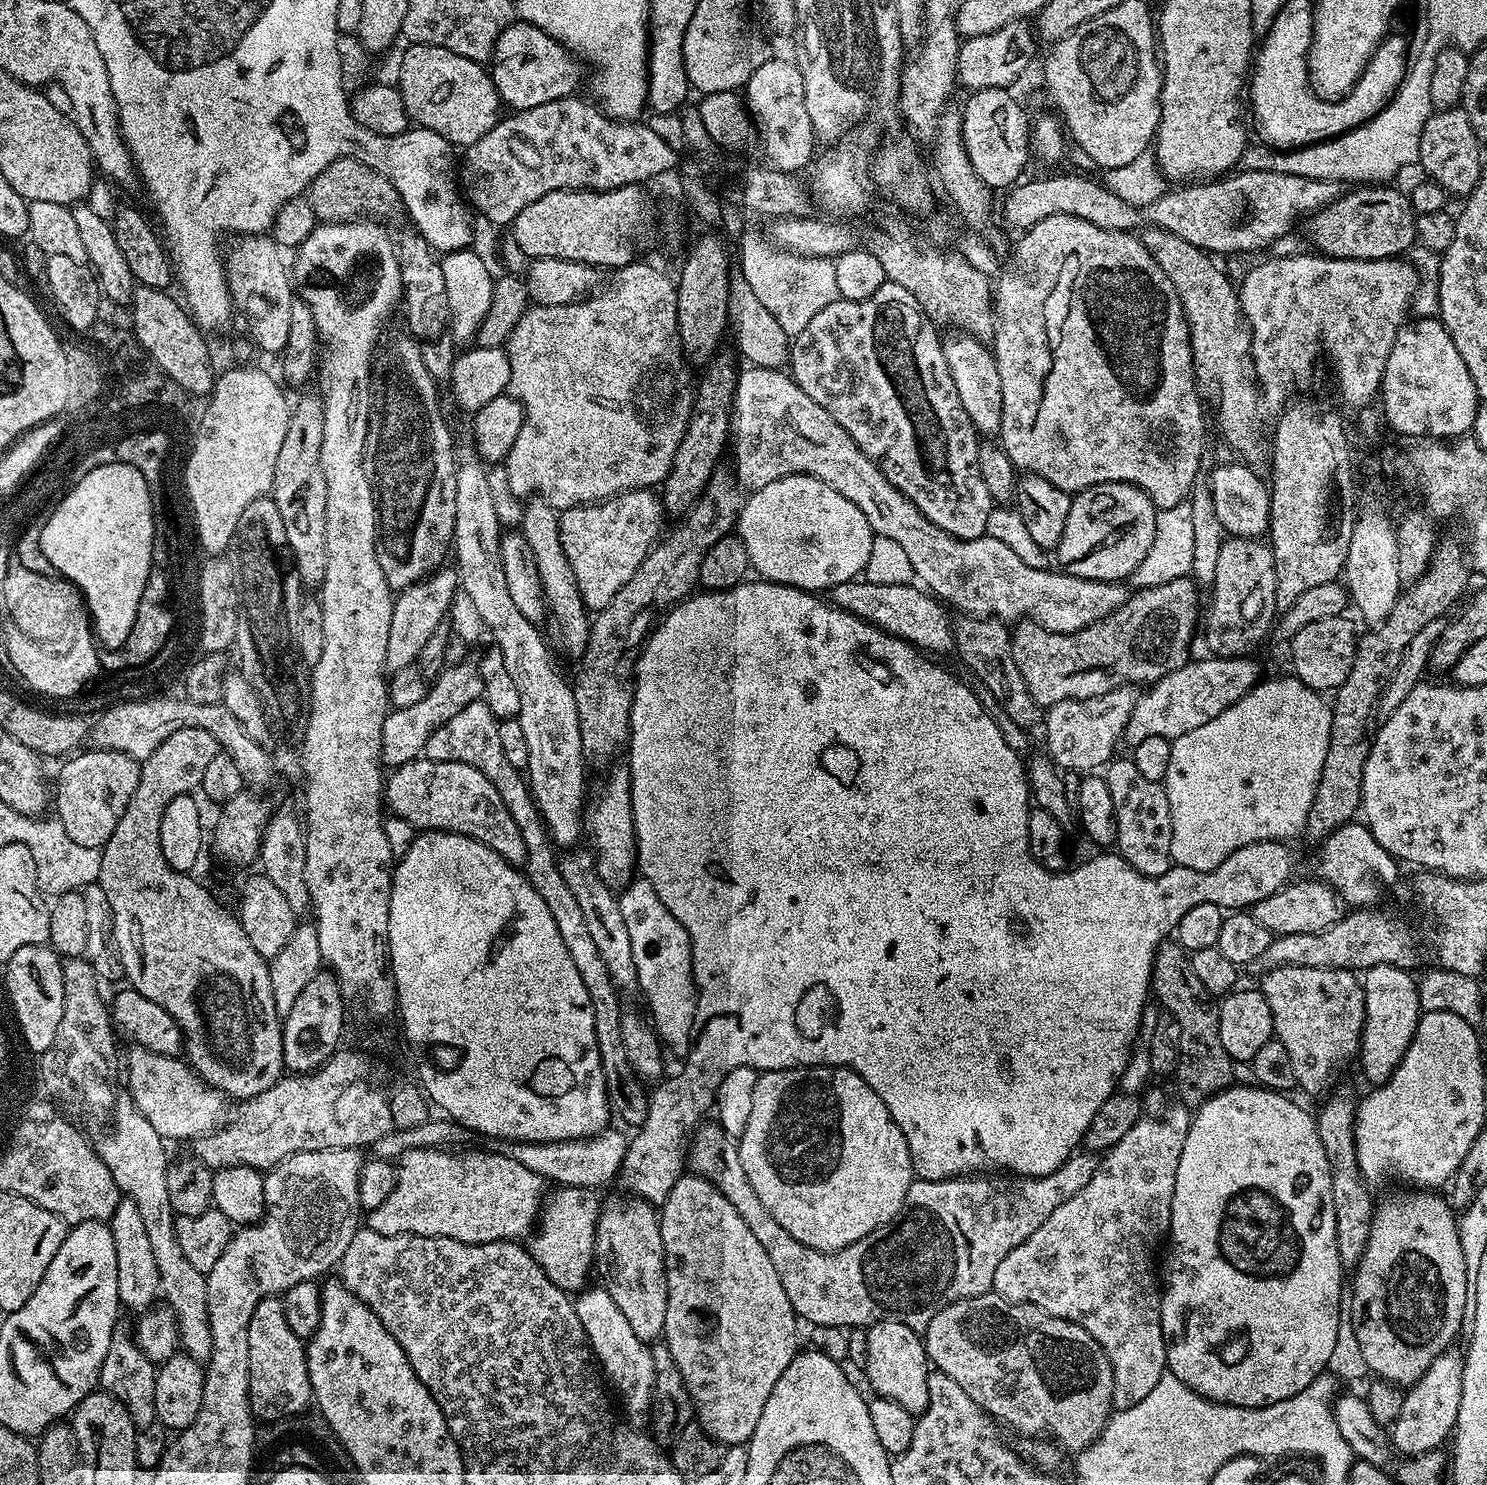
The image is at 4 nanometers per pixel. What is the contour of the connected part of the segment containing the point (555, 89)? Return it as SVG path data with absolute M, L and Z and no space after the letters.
M517 19L508 24L502 34L498 34L490 61L490 75L501 101L507 107L509 104L509 109L519 110L573 95L580 84L579 67L577 57L550 38L550 34Z

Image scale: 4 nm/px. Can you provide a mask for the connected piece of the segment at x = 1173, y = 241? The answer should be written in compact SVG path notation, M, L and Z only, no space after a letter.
M1149 227L1147 231L1142 236L1146 250L1150 258L1162 266L1166 278L1174 282L1184 317L1188 319L1192 365L1200 395L1212 397L1220 432L1225 442L1240 455L1237 457L1243 458L1249 465L1259 465L1259 460L1266 456L1264 432L1260 429L1262 392L1252 366L1252 332L1244 325L1237 285L1228 281L1227 274L1203 248L1161 228Z

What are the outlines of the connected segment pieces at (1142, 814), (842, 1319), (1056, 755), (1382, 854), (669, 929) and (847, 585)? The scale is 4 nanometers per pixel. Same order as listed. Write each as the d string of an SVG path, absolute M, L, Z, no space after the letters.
M1116 758L1103 769L1110 799L1114 801L1116 819L1116 843L1118 854L1134 870L1147 876L1166 874L1174 865L1170 854L1172 841L1172 815L1168 801L1168 789L1158 780L1146 778L1130 758Z
M715 1122L701 1123L689 1139L686 1149L686 1164L695 1175L710 1182L724 1195L726 1202L742 1214L742 1222L750 1226L754 1238L758 1238L762 1250L770 1258L778 1278L782 1281L782 1290L786 1290L786 1298L790 1298L790 1306L794 1306L797 1317L801 1321L809 1320L812 1326L834 1326L851 1330L867 1329L883 1320L902 1322L915 1332L923 1334L930 1326L934 1314L946 1306L959 1300L974 1298L992 1291L994 1270L1002 1263L1002 1258L1014 1250L1014 1246L1022 1246L1062 1202L1070 1202L1090 1178L1096 1173L1097 1157L1087 1150L1077 1151L1058 1170L1045 1176L1016 1176L1004 1178L1008 1180L992 1180L996 1178L953 1178L950 1180L913 1179L910 1190L906 1190L906 1202L902 1202L902 1210L890 1222L883 1224L878 1230L866 1234L866 1238L858 1238L850 1246L837 1252L819 1252L810 1246L802 1246L798 1238L790 1238L778 1222L774 1222L770 1210L758 1202L758 1194L754 1194L754 1186L750 1186L750 1178L746 1178L746 1170L742 1170L742 1158L737 1141L722 1131Z
M1125 686L1094 698L1063 700L1047 709L1042 729L1044 728L1044 740L1048 743L1047 755L1057 769L1077 768L1080 774L1103 769L1117 755L1116 743L1120 744L1124 739L1124 731L1137 697L1135 687Z
M1353 822L1344 824L1338 831L1332 833L1323 841L1324 849L1320 852L1320 872L1327 883L1331 884L1337 892L1340 893L1341 900L1348 906L1372 906L1377 903L1376 900L1392 883L1396 880L1396 867L1398 861L1396 857L1391 856L1370 834L1370 830L1363 823Z
M643 878L633 879L627 888L619 893L622 922L626 922L626 931L630 933L630 947L634 949L634 966L636 967L636 982L639 991L644 991L648 999L648 1008L652 1011L651 1023L658 1033L659 1039L666 1045L667 1051L679 1058L687 1057L692 1046L694 1035L694 1014L696 1013L696 983L692 977L692 943L678 918L662 906L662 898L654 894L654 886Z
M863 578L847 580L830 590L830 603L868 624L878 626L891 636L907 640L925 653L953 651L954 620L948 617L949 609L931 592L915 583L883 584Z

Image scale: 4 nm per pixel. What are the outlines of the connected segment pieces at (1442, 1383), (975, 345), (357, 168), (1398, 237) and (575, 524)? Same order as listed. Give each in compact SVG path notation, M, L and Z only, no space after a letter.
M1449 1350L1438 1354L1426 1374L1422 1374L1422 1378L1404 1392L1402 1410L1398 1413L1396 1423L1390 1428L1390 1443L1401 1457L1411 1458L1423 1452L1435 1451L1441 1447L1440 1443L1444 1439L1447 1441L1455 1433L1458 1406L1462 1406L1464 1373L1464 1352L1456 1351Z
M952 330L949 336L943 337L944 357L946 366L950 366L950 378L954 378L954 386L958 390L958 398L962 402L962 410L966 410L966 418L975 426L977 433L984 438L992 438L999 433L1002 414L1004 413L1004 386L1006 381L1000 377L1000 368L995 356L983 339L971 336L969 332Z
M343 156L330 162L330 166L326 166L326 170L322 170L308 185L306 195L320 222L352 222L357 218L389 222L402 212L400 196L392 183L378 174L378 170L366 166L355 156Z
M1356 186L1353 190L1345 191L1343 196L1338 197L1334 202L1327 204L1322 210L1313 212L1310 219L1307 221L1308 232L1312 235L1312 244L1317 253L1325 256L1332 256L1336 260L1390 260L1393 258L1400 258L1405 255L1417 243L1416 238L1416 218L1417 215L1412 211L1412 201L1407 195L1404 196L1400 192L1395 192L1394 189L1388 188L1392 186Z
M633 488L631 492L619 492L608 500L579 504L559 513L558 534L562 538L566 562L570 562L582 602L593 613L601 612L610 598L630 582L634 570L638 570L657 543L662 500L654 493L646 488Z

